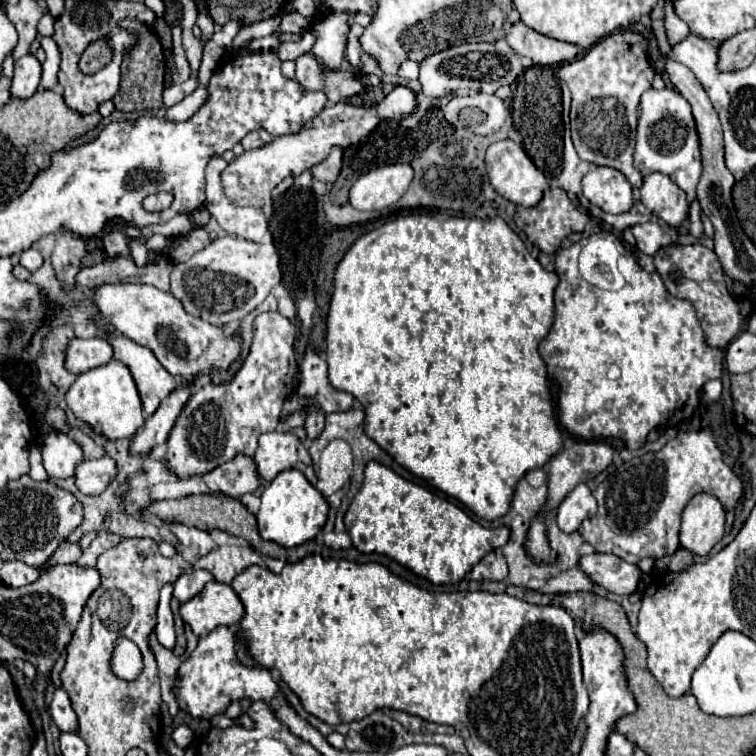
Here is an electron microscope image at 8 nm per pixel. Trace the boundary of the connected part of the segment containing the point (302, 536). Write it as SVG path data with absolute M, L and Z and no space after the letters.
M283 470L275 480L265 486L261 494L261 508L257 512L257 526L263 540L277 542L281 546L293 548L307 540L313 540L327 520L327 502L321 492L307 482L299 470Z

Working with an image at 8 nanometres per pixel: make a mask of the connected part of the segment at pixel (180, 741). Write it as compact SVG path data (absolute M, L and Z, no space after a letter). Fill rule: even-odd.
M180 725L173 731L171 737L179 748L187 748L193 735L193 731L188 726Z

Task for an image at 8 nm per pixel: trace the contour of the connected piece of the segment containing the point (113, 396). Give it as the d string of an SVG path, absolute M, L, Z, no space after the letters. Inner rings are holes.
M111 360L99 368L83 372L75 378L71 388L65 394L65 402L75 414L75 418L83 420L93 428L93 432L105 436L107 440L123 440L131 438L143 424L143 408L137 394L137 386L125 364Z

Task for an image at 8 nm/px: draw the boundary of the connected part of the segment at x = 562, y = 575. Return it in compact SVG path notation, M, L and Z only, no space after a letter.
M571 568L565 572L559 572L555 576L551 576L541 588L539 592L543 594L569 594L569 592L587 592L593 590L595 584L591 584L591 580L587 580L587 576L583 576L583 572L579 572L579 568Z

